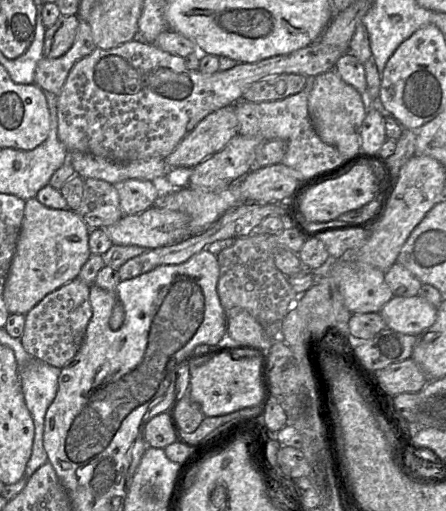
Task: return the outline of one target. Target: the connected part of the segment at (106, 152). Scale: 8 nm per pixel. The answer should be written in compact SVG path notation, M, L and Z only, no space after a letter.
M136 38L121 44L112 49L96 48L90 55L78 61L71 69L64 86L58 95L57 113L58 113L58 138L66 147L68 152L80 151L90 153L92 155L102 157L116 162L131 162L150 157L167 157L177 147L179 142L190 132L196 125L208 114L230 104L235 104L242 100L244 91L254 82L272 75L279 74L301 74L308 78L335 69L339 58L344 54L342 50L335 46L322 44L319 40L304 48L298 49L286 55L277 55L270 58L260 60L255 63L238 63L229 70L218 70L212 74L202 73L200 70L190 70L184 63L184 57L180 57L173 53L163 51L156 47L153 43L148 43L141 38Z

